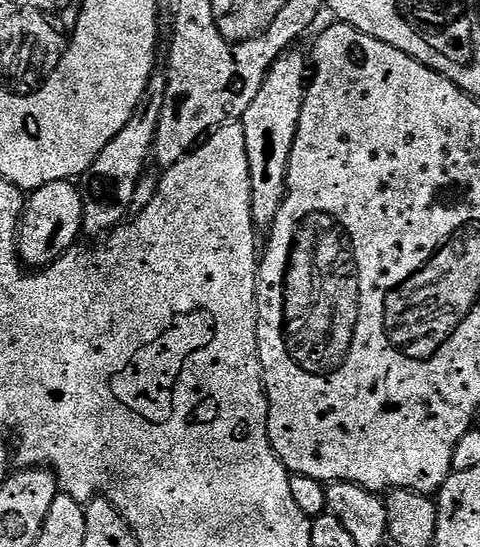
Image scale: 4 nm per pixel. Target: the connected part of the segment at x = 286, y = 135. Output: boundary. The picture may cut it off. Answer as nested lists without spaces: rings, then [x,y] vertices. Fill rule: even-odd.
[[[284,53],[276,59],[275,64],[267,70],[265,81],[261,85],[261,93],[253,97],[253,105],[242,117],[243,132],[245,133],[245,149],[249,153],[249,177],[251,178],[251,212],[256,228],[270,229],[275,219],[281,213],[281,205],[287,196],[287,170],[289,157],[293,153],[295,134],[301,121],[303,99],[309,86],[309,63],[299,55]]]

